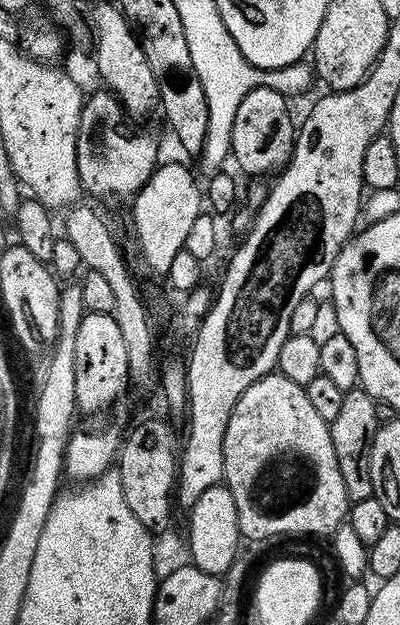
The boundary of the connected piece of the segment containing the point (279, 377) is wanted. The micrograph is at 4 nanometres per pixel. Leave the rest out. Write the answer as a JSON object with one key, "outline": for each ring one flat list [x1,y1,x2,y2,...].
{"outline":[[272,372,267,377,261,377,239,397,239,401,232,409,231,419,224,432,224,483,232,491,232,499,236,499,236,515,240,523,243,538,251,537,254,541,262,541,265,537,278,537,281,533,326,533,333,534,339,525,348,517,348,502,344,491,344,478,340,476,340,463,336,463,336,451,332,451,332,435,327,421,320,419,320,415,308,399,305,388,297,385,280,372]]}

